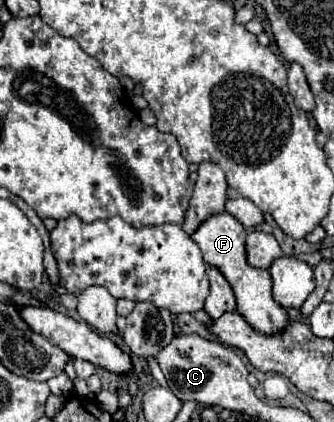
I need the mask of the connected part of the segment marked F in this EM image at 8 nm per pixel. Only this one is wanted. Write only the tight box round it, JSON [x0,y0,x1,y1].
[191,212,289,334]

